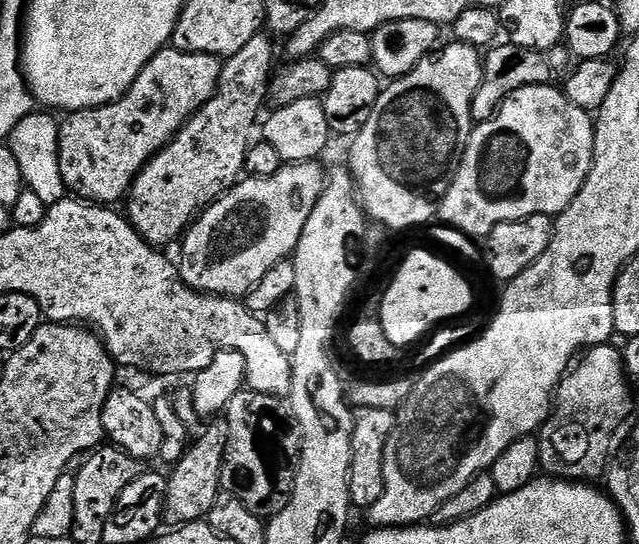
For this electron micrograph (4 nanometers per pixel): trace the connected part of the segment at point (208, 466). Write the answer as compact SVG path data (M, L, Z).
M222 433L219 434L203 434L199 438L199 443L192 445L183 454L180 462L174 463L172 474L166 475L167 480L167 503L163 505L163 522L171 528L180 526L188 526L191 522L201 522L206 519L207 513L213 508L216 498L221 494L221 468L223 467L223 451L221 447L224 445L225 438Z

